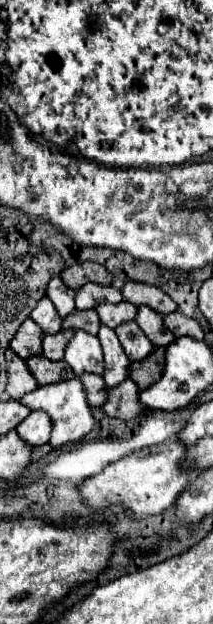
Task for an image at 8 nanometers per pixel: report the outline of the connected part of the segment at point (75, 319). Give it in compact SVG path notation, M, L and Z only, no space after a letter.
M95 309L75 311L63 319L63 329L83 329L91 335L97 335L99 327L101 327L101 321L99 321L99 315L95 313Z

